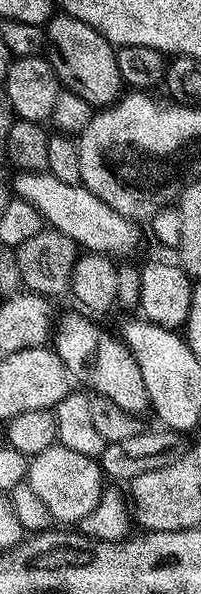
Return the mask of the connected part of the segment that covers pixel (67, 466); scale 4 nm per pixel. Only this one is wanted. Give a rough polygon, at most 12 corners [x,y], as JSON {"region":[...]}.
{"region":[[59,443],[26,482],[53,521],[79,525],[106,487],[99,459]]}

